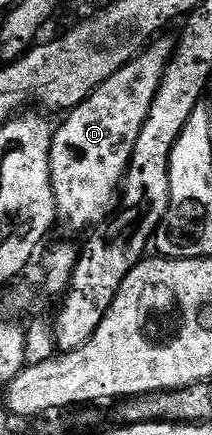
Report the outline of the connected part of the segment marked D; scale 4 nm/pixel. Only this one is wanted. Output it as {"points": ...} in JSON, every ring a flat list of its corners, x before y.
{"points":[[166,36,158,37,132,59,127,65,120,69,115,76,111,76,105,81,99,89,96,90,87,101,83,101,75,109,71,110,64,118,65,122,56,127,53,133,52,148,49,153,49,163,51,164,52,188,57,204,57,216,60,225,64,225,69,232,81,232,97,224,102,225,115,211,119,204,119,189,124,185,126,172,129,170,131,156,134,155,135,144,138,143,139,134,143,130,143,124,146,123,147,116,151,110,151,104,154,103,155,94,158,91,159,84,163,78,163,72,166,70,175,49,174,39]]}

